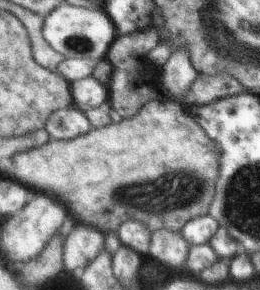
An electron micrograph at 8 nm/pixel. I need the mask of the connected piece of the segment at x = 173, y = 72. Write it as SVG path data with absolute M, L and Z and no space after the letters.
M177 48L161 67L165 87L170 91L171 101L178 103L180 97L190 88L198 72L193 67L190 51Z

